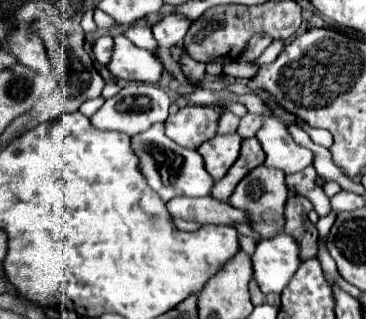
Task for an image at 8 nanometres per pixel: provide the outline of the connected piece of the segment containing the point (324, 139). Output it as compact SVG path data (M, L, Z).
M295 117L295 123L301 123L301 125L303 125L303 129L309 134L315 144L327 148L331 147L333 144L333 137L329 131L312 128L307 125L307 123L305 123L301 117Z

